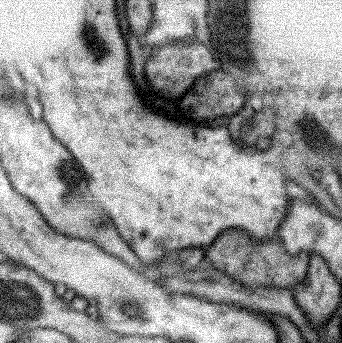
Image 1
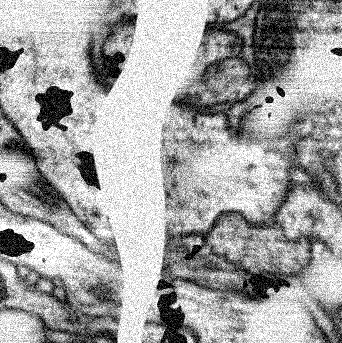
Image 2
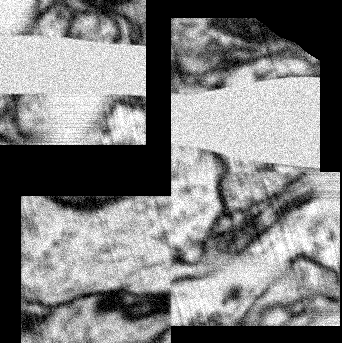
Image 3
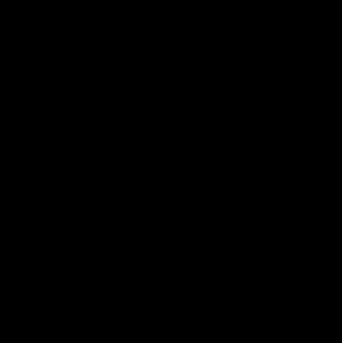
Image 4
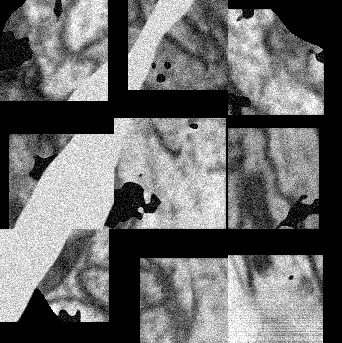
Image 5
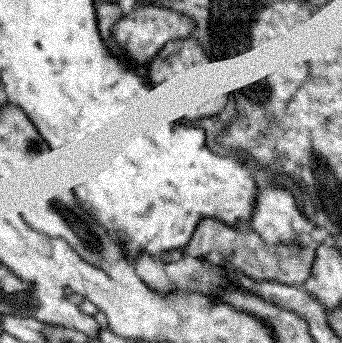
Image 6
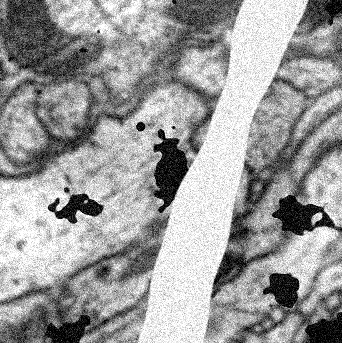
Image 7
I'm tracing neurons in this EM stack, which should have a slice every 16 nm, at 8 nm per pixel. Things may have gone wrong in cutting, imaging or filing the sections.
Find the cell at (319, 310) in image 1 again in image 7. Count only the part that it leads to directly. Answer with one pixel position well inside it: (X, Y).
(320, 76)

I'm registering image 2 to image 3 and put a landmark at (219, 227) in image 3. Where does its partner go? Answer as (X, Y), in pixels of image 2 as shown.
(191, 239)

